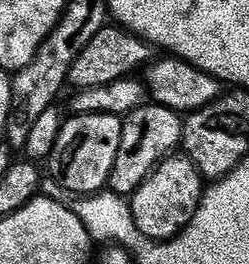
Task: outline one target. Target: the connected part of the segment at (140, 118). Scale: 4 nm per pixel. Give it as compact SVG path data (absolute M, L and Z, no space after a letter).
M152 101L124 116L119 137L119 153L115 153L115 165L111 169L108 190L116 195L132 197L139 185L143 185L145 178L181 147L184 128L180 114Z

